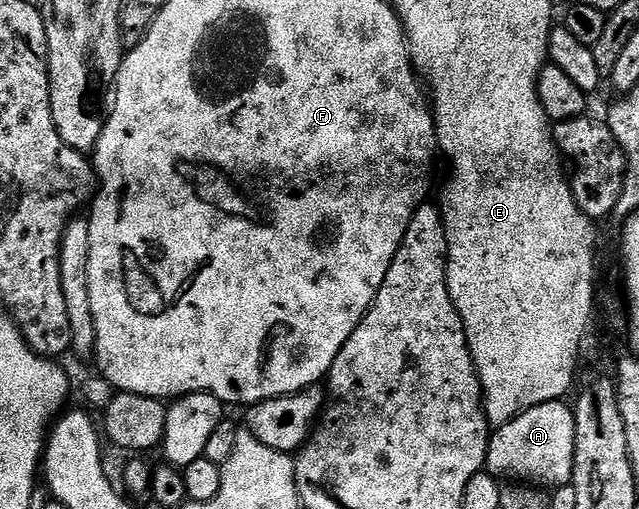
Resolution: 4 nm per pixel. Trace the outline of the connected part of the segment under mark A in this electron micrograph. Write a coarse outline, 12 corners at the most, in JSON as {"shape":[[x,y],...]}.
{"shape":[[565,400],[497,426],[485,472],[569,486],[576,423]]}

